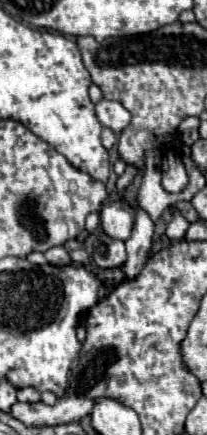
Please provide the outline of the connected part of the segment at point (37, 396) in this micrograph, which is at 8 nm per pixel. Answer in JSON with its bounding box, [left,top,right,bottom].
[17,388,41,402]

